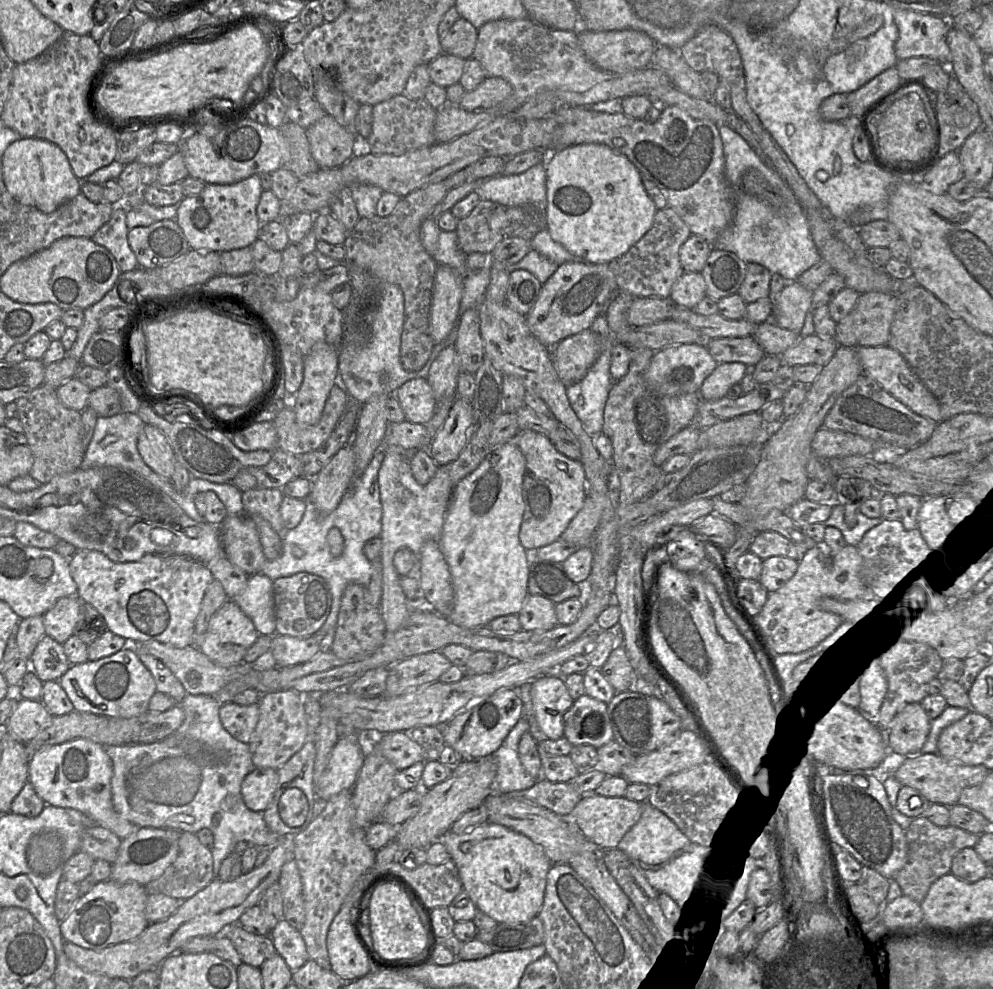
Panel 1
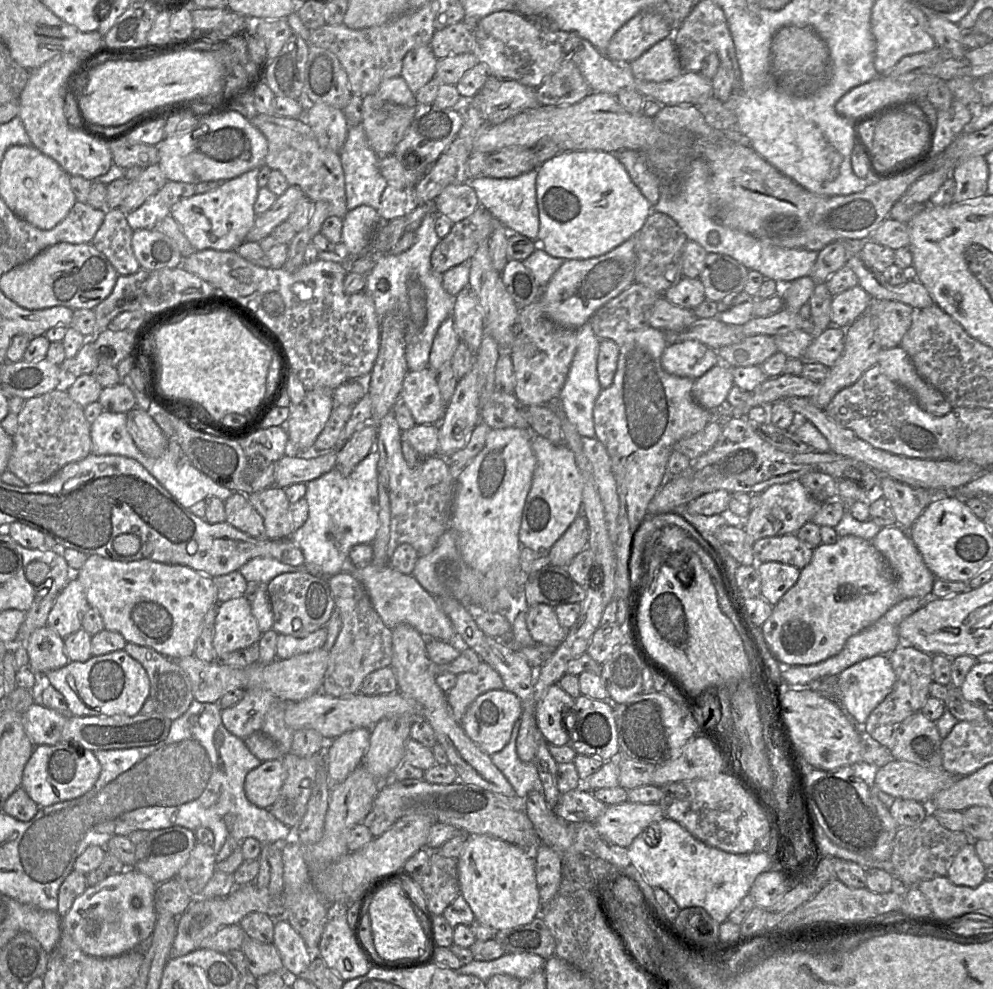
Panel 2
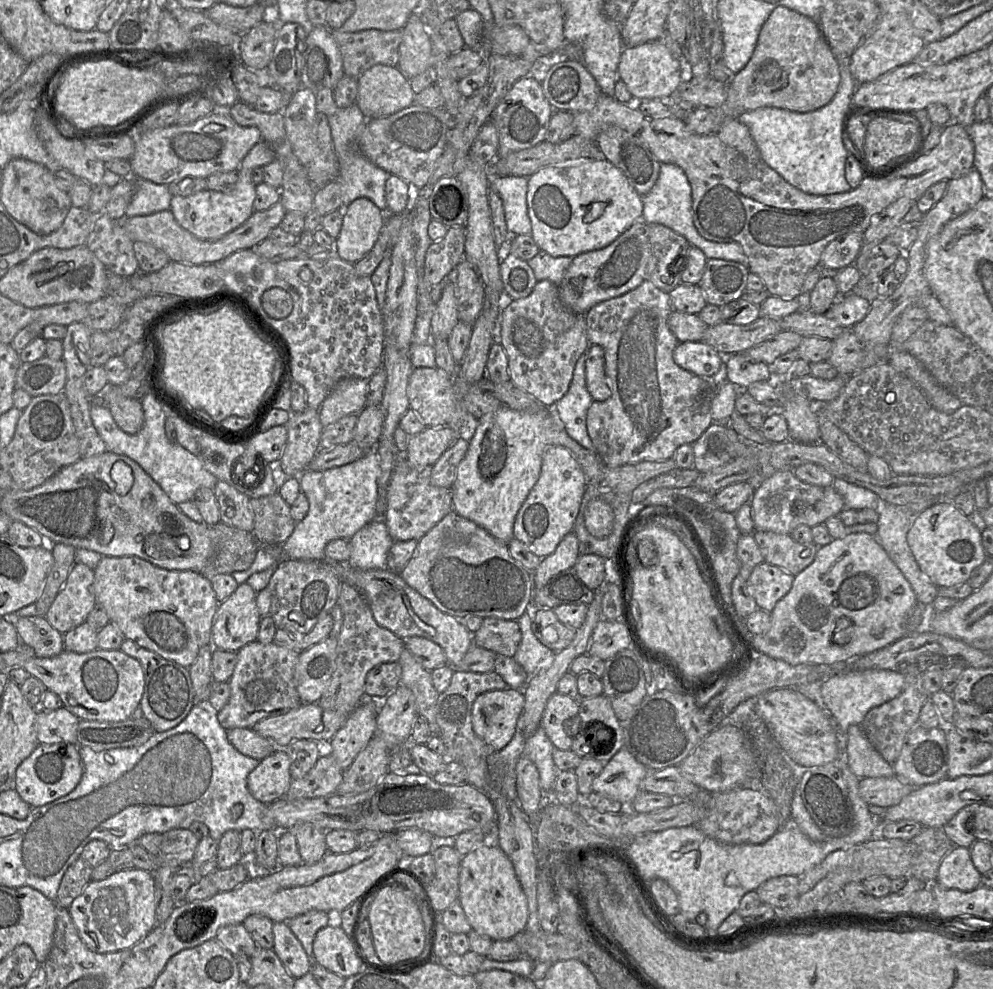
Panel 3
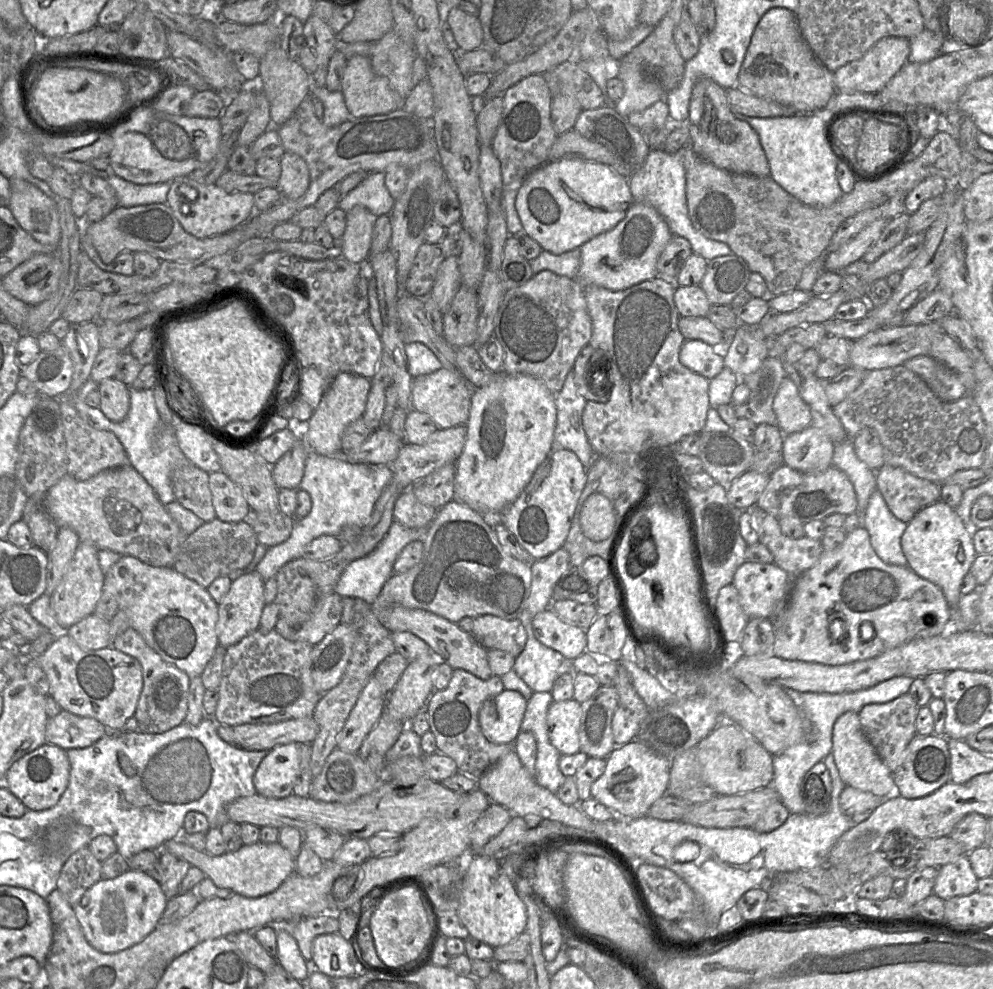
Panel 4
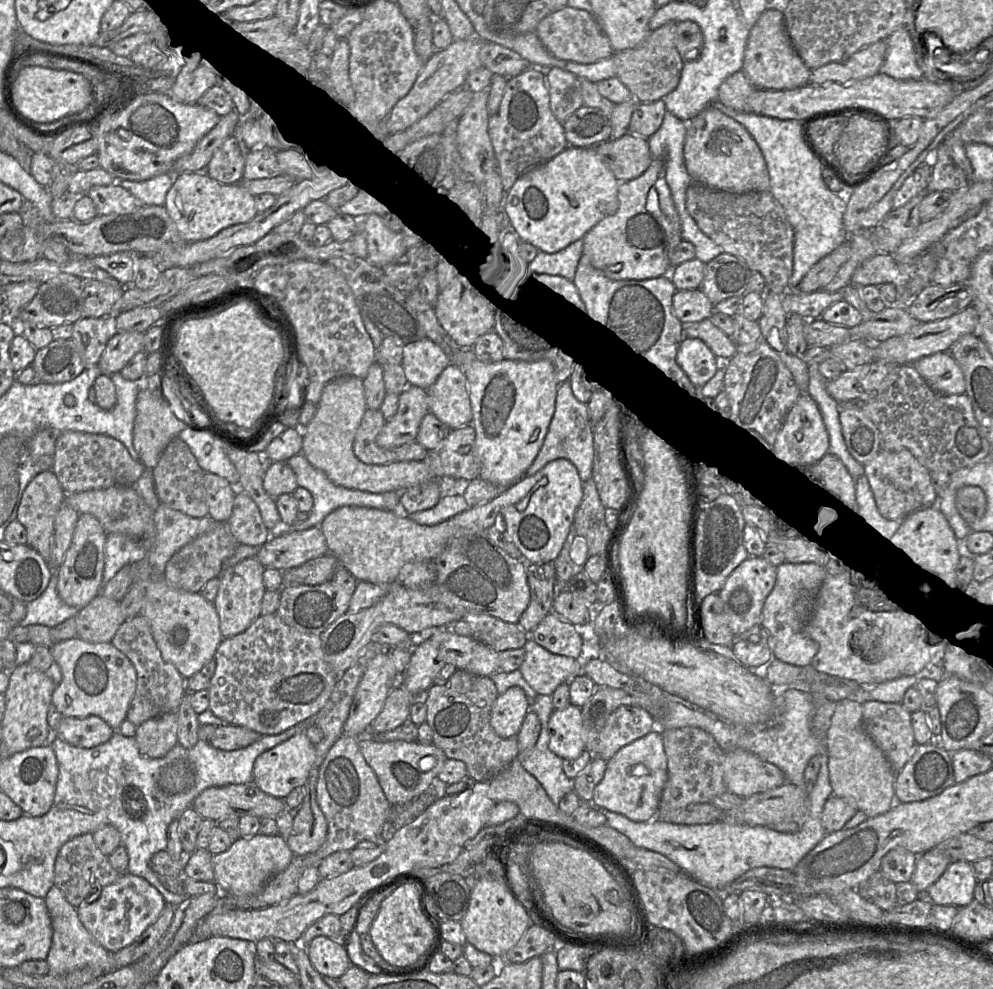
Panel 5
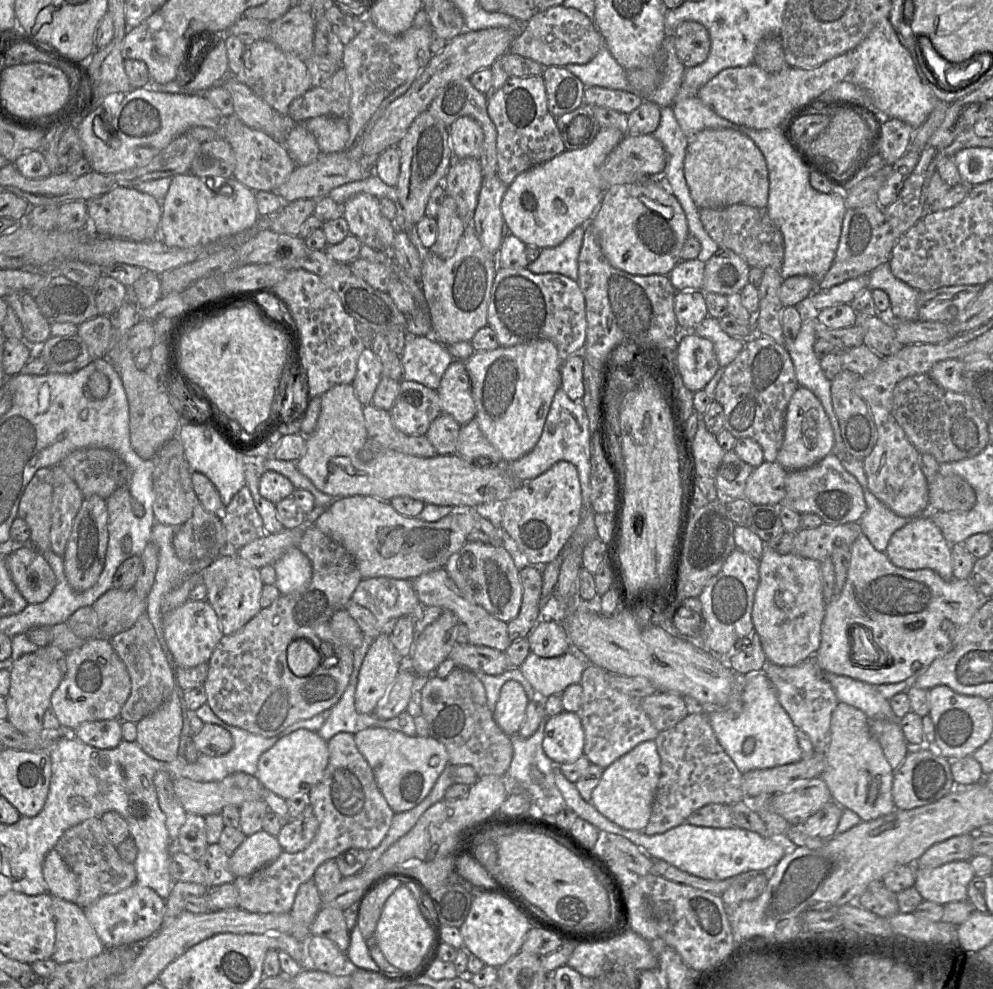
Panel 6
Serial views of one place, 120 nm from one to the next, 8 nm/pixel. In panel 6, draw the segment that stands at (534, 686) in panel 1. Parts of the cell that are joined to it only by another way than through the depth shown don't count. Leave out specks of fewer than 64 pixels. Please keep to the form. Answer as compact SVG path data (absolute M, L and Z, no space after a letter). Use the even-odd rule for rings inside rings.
M562 711L545 724L542 748L556 766L573 763L583 755L584 731L577 713Z

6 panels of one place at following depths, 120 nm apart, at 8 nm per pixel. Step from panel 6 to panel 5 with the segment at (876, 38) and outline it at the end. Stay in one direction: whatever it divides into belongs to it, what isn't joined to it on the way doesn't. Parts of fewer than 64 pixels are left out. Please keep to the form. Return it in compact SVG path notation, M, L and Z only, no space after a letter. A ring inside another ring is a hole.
M901 28L886 40L887 52L880 73L898 80L920 80L923 72L917 64L910 33Z

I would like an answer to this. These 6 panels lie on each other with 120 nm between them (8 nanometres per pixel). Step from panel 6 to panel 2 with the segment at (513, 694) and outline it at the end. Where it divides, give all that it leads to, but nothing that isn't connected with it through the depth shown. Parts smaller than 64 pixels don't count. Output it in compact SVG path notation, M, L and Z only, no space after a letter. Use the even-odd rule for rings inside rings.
M503 689L479 695L467 708L460 725L465 734L489 756L500 752L509 742L514 723L521 717L522 703L516 695Z

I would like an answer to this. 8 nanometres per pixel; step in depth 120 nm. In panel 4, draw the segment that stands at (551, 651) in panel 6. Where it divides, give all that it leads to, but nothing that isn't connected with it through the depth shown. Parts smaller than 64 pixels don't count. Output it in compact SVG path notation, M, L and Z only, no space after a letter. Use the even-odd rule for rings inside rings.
M551 608L533 617L532 629L539 642L560 652L567 661L586 651L586 631L565 622Z

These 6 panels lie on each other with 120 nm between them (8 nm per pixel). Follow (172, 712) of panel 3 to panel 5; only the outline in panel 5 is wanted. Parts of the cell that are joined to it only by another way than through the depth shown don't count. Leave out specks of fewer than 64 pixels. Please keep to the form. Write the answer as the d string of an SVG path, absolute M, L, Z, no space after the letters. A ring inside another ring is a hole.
M138 614L126 620L116 631L111 643L127 656L137 673L137 686L126 719L138 727L159 715L177 712L186 693L186 678L162 657L147 619L142 614Z

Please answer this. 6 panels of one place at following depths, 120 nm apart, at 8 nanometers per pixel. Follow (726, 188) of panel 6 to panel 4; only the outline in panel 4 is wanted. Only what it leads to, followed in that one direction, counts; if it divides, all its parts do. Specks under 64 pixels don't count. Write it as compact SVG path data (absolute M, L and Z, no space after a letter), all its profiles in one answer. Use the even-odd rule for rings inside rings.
M711 78L696 81L689 108L690 145L697 155L714 166L734 173L770 176L770 167L758 134L731 112L726 90Z

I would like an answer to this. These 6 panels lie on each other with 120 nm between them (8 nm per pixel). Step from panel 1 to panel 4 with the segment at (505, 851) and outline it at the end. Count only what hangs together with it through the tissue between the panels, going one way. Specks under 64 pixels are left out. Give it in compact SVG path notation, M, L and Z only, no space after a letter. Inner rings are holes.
M468 854L466 857L457 915L471 937L493 948L514 940L525 930L527 923L526 906L514 882L503 871L499 861L483 854Z

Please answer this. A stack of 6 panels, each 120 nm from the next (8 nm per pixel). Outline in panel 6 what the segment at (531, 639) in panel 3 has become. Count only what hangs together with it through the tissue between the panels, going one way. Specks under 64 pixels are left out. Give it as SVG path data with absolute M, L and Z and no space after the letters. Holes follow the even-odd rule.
M530 651L519 669L538 697L546 699L561 695L570 685L580 684L582 673L590 664L581 662L571 652L543 658Z

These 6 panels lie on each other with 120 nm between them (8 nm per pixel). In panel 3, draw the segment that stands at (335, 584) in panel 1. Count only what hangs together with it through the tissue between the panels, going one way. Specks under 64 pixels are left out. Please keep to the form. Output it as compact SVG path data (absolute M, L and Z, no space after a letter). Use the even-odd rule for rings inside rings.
M374 447L365 456L349 464L324 471L305 470L299 477L301 491L309 501L307 515L296 522L293 533L281 545L285 558L294 560L325 560L325 547L335 539L350 539L358 530L377 518L378 478L380 475L380 457Z

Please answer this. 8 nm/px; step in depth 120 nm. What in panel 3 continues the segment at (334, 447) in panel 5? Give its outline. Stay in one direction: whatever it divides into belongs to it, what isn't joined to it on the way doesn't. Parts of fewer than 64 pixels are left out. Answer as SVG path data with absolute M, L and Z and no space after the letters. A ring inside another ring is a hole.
M357 377L341 379L319 408L322 426L325 428L349 414L359 414L367 405L367 395L368 380Z

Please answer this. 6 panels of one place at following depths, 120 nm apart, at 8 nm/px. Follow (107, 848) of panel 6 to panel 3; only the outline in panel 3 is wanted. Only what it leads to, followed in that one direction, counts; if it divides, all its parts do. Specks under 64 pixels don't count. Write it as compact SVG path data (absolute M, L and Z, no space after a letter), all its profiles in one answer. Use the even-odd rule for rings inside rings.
M80 857L69 866L57 892L57 906L69 909L74 899L77 898L92 881L91 875L93 868L94 867Z

